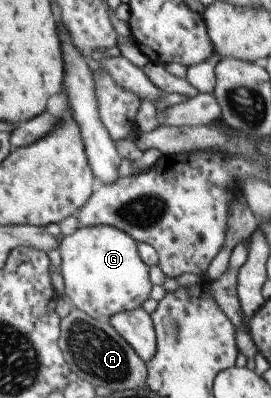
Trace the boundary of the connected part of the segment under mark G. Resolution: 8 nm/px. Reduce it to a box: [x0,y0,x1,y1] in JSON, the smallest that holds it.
[58,225,153,319]

